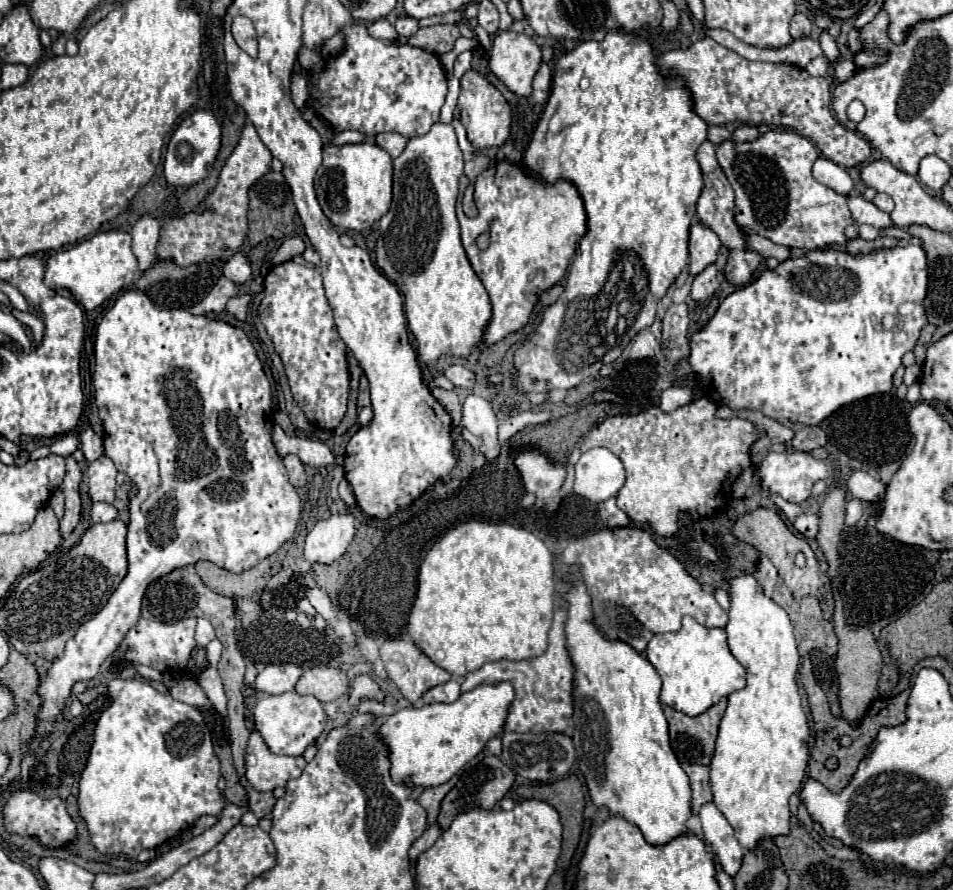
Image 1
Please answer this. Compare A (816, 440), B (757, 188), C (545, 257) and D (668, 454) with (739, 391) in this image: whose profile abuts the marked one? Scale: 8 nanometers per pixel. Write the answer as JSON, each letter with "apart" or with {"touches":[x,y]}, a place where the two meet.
{"A":{"touches":[809,425]},"B":{"touches":[825,247]},"C":"apart","D":{"touches":[711,399]}}

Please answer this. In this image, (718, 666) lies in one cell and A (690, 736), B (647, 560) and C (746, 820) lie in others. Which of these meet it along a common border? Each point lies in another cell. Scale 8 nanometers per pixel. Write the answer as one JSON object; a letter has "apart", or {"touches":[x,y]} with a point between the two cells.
{"A":{"touches":[696,714]},"B":{"touches":[680,626]},"C":{"touches":[738,661]}}

